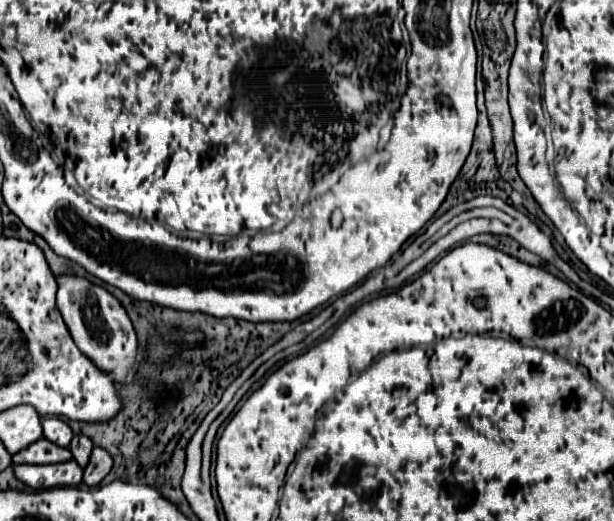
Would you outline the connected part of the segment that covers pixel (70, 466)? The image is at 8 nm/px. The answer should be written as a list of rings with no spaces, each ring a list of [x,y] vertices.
[[[74,460],[48,466],[32,466],[32,464],[16,466],[16,478],[34,490],[52,486],[78,486],[82,482],[82,472],[84,470]]]

